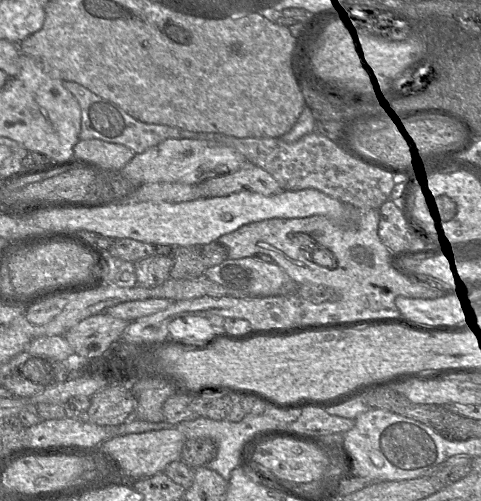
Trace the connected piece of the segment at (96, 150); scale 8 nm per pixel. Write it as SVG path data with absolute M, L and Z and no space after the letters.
M90 139L78 140L70 158L110 173L124 168L134 155L132 150L123 145Z

